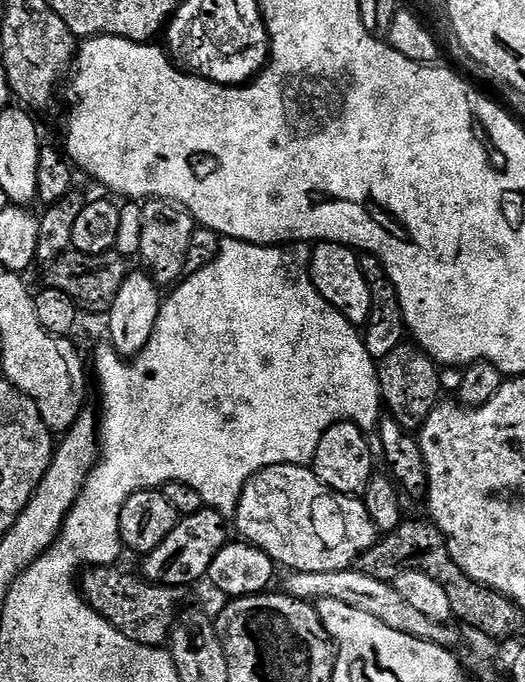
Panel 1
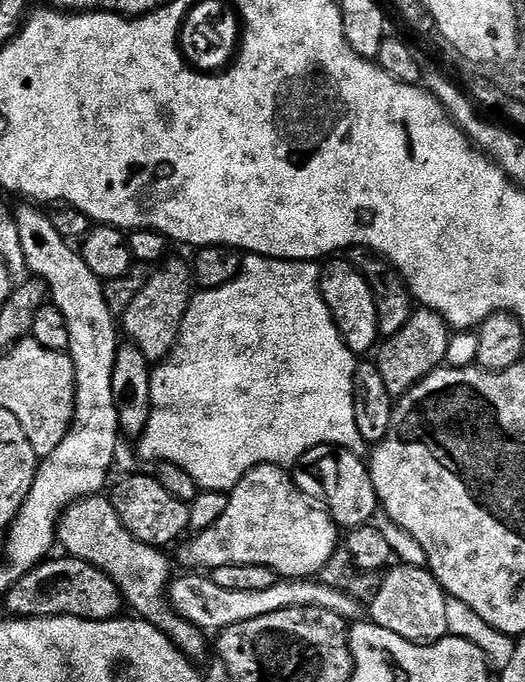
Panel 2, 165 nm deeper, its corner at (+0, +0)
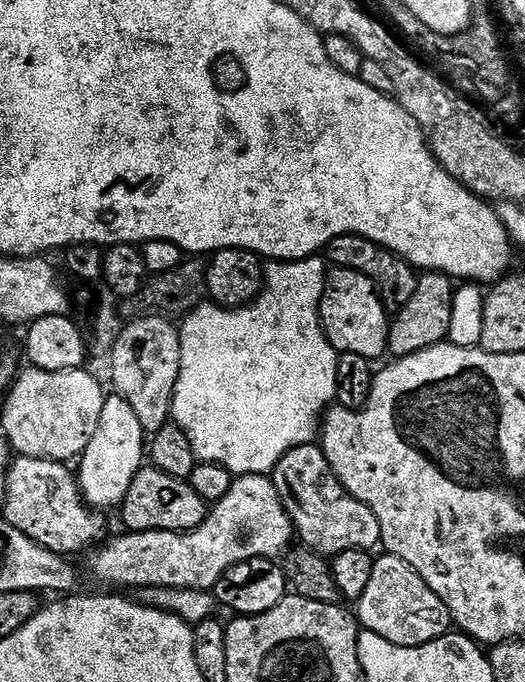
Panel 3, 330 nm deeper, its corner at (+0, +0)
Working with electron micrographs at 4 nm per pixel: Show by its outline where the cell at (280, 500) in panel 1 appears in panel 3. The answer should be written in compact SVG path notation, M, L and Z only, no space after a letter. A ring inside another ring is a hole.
M271 475L238 476L230 494L211 505L208 516L193 532L129 532L97 547L88 568L100 580L117 584L117 589L185 588L212 590L236 564L247 560L280 558L294 540L292 517L282 504Z

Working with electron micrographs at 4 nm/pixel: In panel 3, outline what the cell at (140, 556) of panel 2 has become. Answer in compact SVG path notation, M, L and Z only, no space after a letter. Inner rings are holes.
M16 456L8 471L8 489L6 502L2 505L3 519L10 522L22 534L26 534L34 542L38 542L46 550L69 554L80 552L83 548L95 549L109 539L108 524L104 521L105 513L97 510L84 502L84 495L80 493L79 479L74 475L67 463L59 460L43 460L29 456Z

